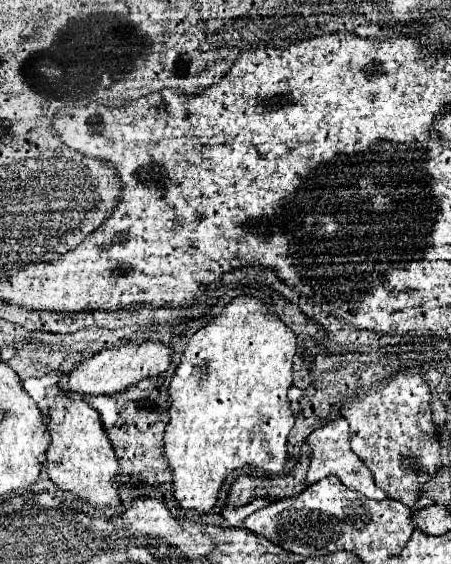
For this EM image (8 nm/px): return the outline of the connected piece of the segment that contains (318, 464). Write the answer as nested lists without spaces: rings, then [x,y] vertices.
[[[342,416],[336,418],[334,422],[322,426],[320,430],[314,430],[314,432],[308,436],[306,444],[310,446],[310,464],[308,464],[308,474],[306,474],[306,482],[308,482],[308,484],[314,484],[314,482],[318,482],[318,480],[330,476],[330,474],[334,474],[334,476],[338,476],[348,488],[362,492],[366,498],[372,498],[372,500],[384,500],[384,498],[386,498],[386,494],[374,484],[372,474],[370,474],[370,470],[366,468],[366,464],[364,464],[358,456],[354,456],[354,452],[350,450],[348,422],[346,422]]]

